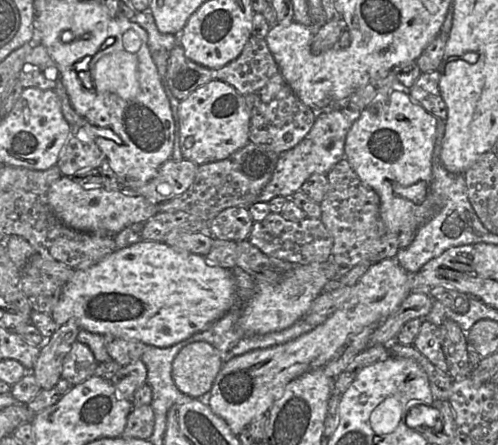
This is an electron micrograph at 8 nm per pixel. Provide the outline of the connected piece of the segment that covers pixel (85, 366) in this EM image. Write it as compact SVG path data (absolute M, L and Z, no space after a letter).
M76 341L63 361L61 378L75 386L95 375L97 365L89 347Z

